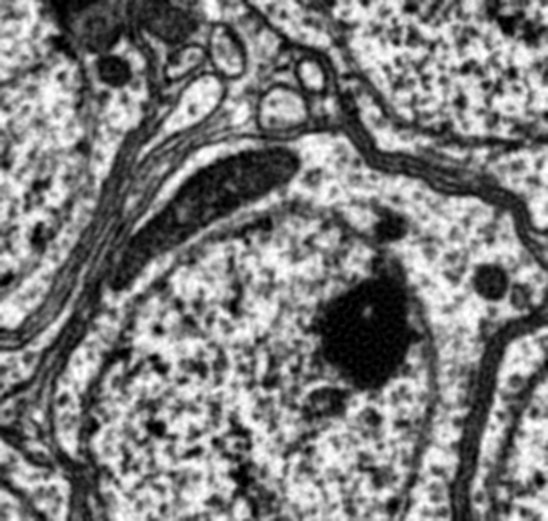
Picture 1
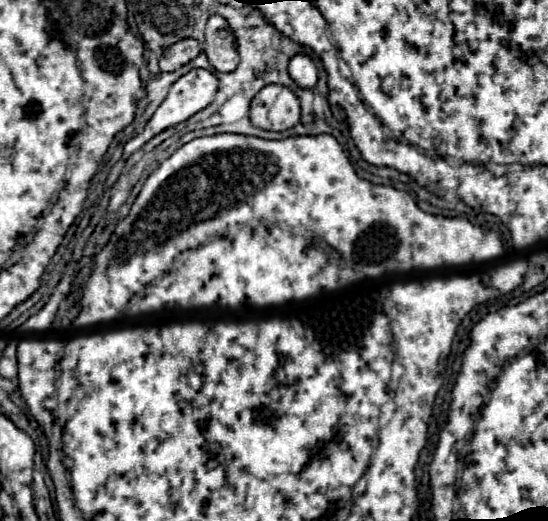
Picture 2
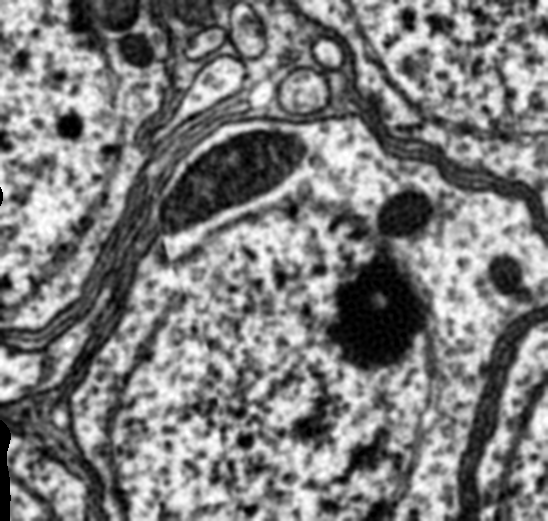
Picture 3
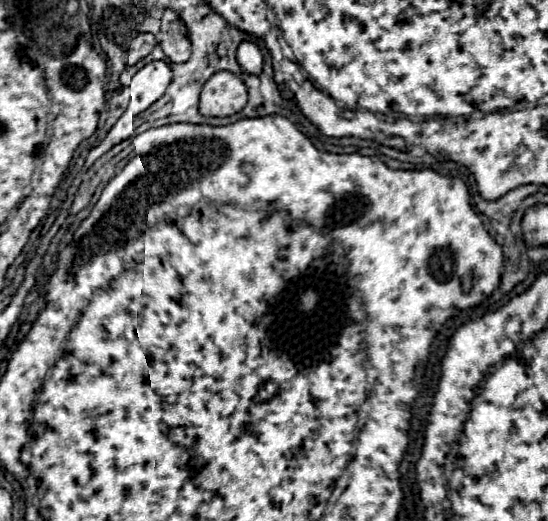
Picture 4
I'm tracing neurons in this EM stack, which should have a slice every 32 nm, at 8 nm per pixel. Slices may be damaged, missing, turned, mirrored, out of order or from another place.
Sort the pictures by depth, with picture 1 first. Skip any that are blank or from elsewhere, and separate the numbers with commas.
1, 4, 2, 3

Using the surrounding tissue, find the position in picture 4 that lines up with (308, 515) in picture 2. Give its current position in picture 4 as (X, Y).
(292, 512)

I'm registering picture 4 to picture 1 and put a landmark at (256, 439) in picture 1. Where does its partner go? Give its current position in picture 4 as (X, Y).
(205, 429)

